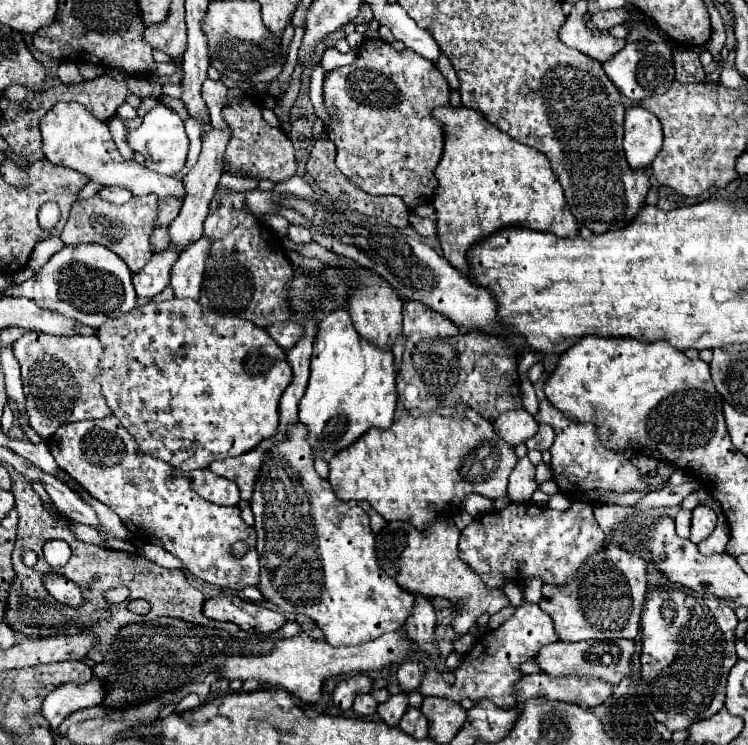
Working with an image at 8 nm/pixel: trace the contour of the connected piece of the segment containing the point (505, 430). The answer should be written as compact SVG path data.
M516 409L516 411L506 411L496 419L494 431L496 435L500 435L500 439L516 447L520 443L526 443L530 437L538 433L538 423L528 411Z

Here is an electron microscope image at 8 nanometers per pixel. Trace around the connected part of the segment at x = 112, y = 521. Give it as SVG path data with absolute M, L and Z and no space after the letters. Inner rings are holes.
M82 495L82 497L84 497L86 503L90 503L90 505L98 511L100 521L104 523L104 527L106 527L108 531L112 531L112 535L118 535L120 539L130 539L130 537L128 537L128 529L124 527L124 523L120 521L120 517L118 517L110 507L106 507L104 503L100 503L100 501L92 499L92 497L86 497L86 495Z

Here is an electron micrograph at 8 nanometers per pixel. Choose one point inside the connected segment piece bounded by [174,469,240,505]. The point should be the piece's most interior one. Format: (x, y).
(215, 489)

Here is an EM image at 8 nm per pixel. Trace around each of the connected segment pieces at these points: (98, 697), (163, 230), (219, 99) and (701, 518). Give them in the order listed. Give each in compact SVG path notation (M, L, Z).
M94 675L88 683L84 683L84 687L76 687L70 683L64 687L56 687L56 691L52 691L44 699L42 713L48 719L50 727L56 729L70 713L80 711L84 707L100 705L102 701L104 701L104 685Z
M156 227L152 235L152 251L158 253L168 247L168 227Z
M212 79L204 81L202 97L210 109L210 119L212 119L214 127L228 127L220 115L222 107L226 105L226 95L228 95L228 87L222 81L212 81Z
M696 507L692 511L692 535L690 541L692 543L700 543L702 539L706 539L716 527L716 513L710 507Z

